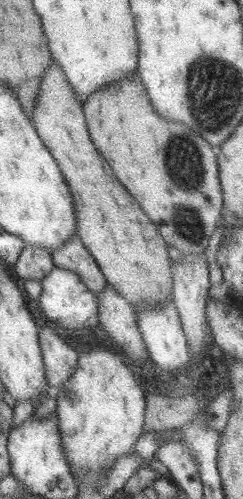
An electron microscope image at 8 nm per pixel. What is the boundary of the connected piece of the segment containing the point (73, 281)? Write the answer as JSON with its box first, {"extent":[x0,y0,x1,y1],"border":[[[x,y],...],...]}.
{"extent":[39,266,99,337],"border":[[[56,266],[40,280],[41,294],[39,297],[39,307],[48,321],[57,321],[57,325],[63,328],[68,335],[74,337],[82,334],[92,333],[99,323],[98,301],[86,285],[80,281],[76,273]]]}

